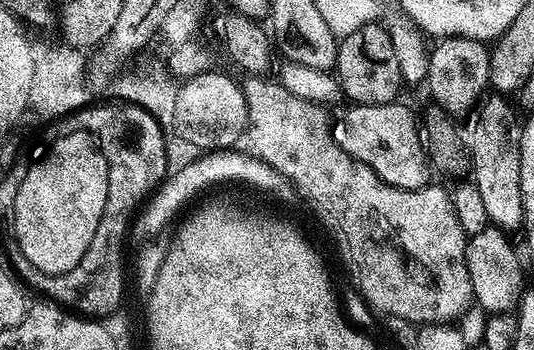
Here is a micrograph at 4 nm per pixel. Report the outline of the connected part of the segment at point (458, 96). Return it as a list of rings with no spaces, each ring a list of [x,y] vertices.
[[[446,37],[437,40],[428,54],[428,76],[426,87],[435,104],[445,114],[469,112],[485,96],[489,88],[490,49],[485,42],[466,39],[465,37]]]

